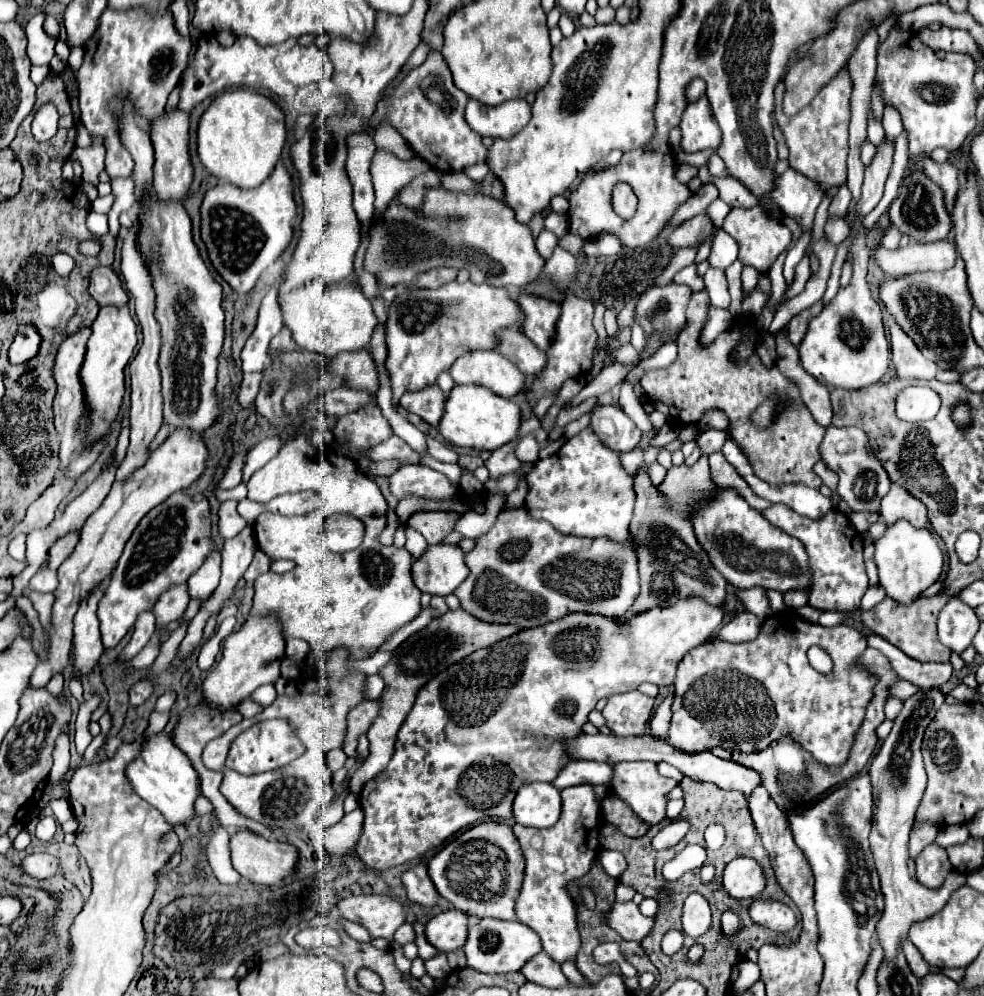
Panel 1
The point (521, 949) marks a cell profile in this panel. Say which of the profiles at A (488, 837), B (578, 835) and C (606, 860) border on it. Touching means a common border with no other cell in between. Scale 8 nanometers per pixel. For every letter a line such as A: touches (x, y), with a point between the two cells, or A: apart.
A: touches (496, 918)
B: touches (533, 930)
C: apart

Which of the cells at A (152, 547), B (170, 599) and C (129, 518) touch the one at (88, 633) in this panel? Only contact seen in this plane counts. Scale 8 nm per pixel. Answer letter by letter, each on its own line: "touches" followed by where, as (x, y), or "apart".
A: touches (97, 614)
B: apart
C: touches (78, 608)

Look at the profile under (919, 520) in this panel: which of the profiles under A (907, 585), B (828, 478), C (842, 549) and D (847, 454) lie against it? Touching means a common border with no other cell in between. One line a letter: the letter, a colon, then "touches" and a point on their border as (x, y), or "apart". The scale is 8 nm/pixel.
A: touches (909, 522)
B: apart
C: apart
D: touches (882, 498)

